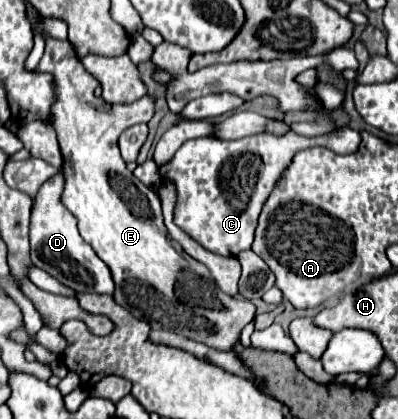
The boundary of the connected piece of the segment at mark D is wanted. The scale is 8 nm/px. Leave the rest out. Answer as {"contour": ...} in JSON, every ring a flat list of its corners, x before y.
{"contour":[[59,172,51,176,51,180,47,180,37,192,37,198,31,210,31,228,29,228,31,260,37,268,49,272,53,278,75,288,77,292,113,296,115,284,113,284,111,270,107,268,107,264,99,260,99,256,95,256,93,248,81,240,75,216,59,200,63,188,65,188,65,180,63,180,63,174]]}

